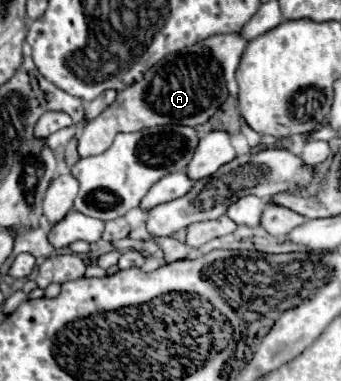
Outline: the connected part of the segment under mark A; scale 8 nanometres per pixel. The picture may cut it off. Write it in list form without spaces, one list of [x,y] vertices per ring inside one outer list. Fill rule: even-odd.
[[[239,33],[213,35],[205,41],[199,41],[197,45],[185,47],[181,53],[165,57],[153,65],[153,69],[147,69],[141,81],[129,85],[129,89],[123,89],[113,105],[87,123],[79,137],[79,155],[91,157],[107,151],[115,135],[121,131],[141,131],[145,127],[157,125],[195,127],[205,123],[227,99],[227,83],[235,79],[235,69],[245,43],[247,41]]]

